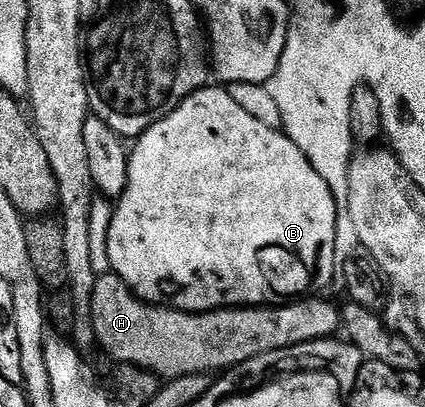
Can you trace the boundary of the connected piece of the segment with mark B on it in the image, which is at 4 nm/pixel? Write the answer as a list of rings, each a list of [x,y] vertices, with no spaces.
[[[208,85],[193,92],[173,113],[157,121],[144,135],[134,140],[127,161],[127,184],[118,195],[111,213],[109,225],[109,261],[111,270],[119,276],[130,291],[144,303],[169,307],[176,311],[202,313],[236,307],[261,307],[282,305],[288,301],[306,296],[307,291],[316,283],[327,287],[331,278],[336,278],[335,238],[337,237],[337,205],[329,185],[325,185],[321,173],[309,165],[309,157],[293,145],[293,141],[278,127],[264,125],[250,113],[245,113],[237,101],[233,101],[230,90],[219,85]]]

